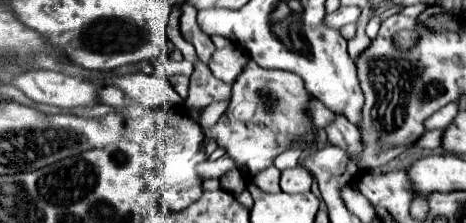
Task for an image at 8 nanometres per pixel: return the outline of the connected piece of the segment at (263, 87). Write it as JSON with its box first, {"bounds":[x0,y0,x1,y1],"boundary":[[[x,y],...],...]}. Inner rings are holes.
{"bounds":[206,61,316,177],"boundary":[[[248,61],[242,75],[232,85],[232,101],[218,123],[206,131],[206,139],[214,137],[218,147],[226,149],[236,161],[236,167],[254,177],[258,171],[272,165],[272,161],[286,149],[308,151],[316,145],[316,127],[308,105],[314,97],[306,91],[302,79],[296,73],[262,69],[254,61]]]}

